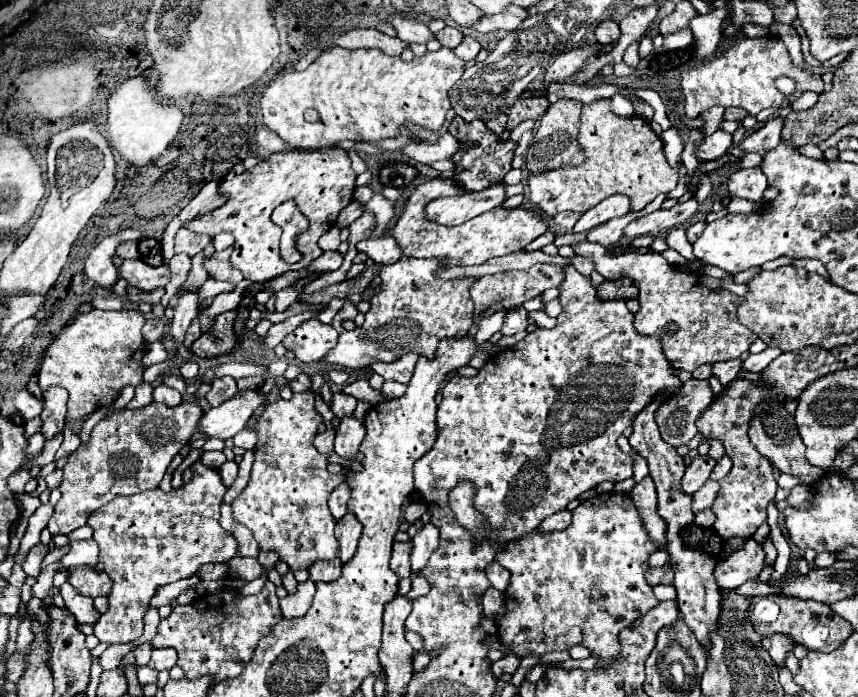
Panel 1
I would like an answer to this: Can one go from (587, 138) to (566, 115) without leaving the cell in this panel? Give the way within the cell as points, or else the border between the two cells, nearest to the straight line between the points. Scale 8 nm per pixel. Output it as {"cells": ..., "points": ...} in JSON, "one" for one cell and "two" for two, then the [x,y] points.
{"cells":"two","points":[[559,166],[580,165],[580,163],[584,162],[585,155],[583,149],[577,144],[577,136],[579,133],[579,116],[581,115],[583,105]]}

